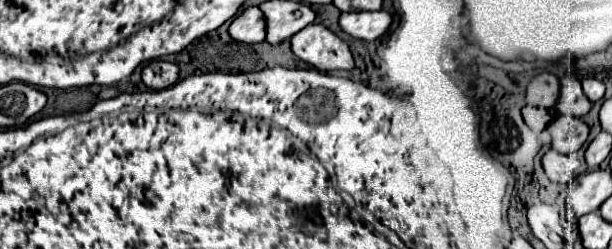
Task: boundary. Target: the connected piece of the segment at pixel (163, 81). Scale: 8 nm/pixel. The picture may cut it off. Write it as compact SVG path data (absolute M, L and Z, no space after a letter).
M150 61L142 69L142 83L150 89L166 89L178 81L178 67L168 61Z

